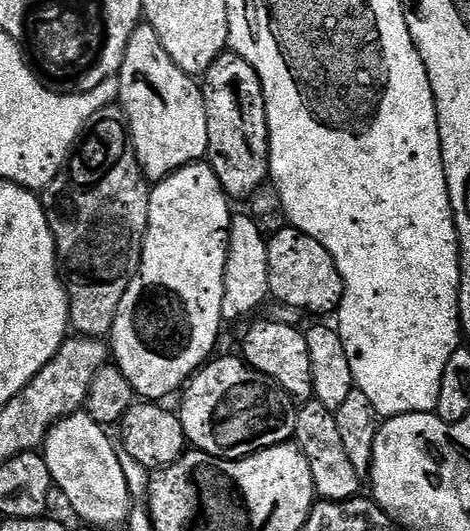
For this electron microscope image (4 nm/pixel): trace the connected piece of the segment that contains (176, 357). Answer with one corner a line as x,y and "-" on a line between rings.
206,162
190,164
181,170
177,170
171,176
158,181
151,188
149,198
149,222
147,223
147,233
143,239
143,263
139,266
139,272
133,278
129,290
125,290
125,298
121,298
121,306
117,310
117,318
113,322
113,330
109,337
109,352
113,357
115,367
129,378
133,386
136,397
147,402
163,402
166,396
171,396
180,391
190,381
191,377
212,359
211,351
215,348
215,343
219,340
219,331
225,327
223,319
223,299
225,298
225,262
227,261
227,243
229,242
229,230
231,229
231,217
233,215
232,201
227,195
227,191
221,186
217,174
211,169
211,165

